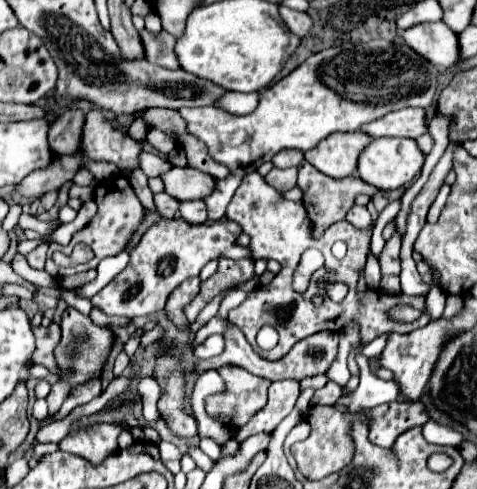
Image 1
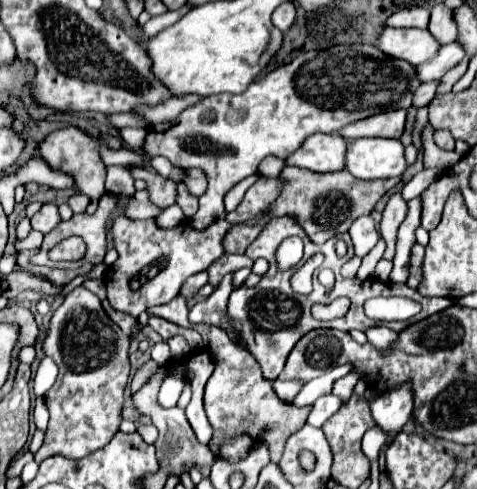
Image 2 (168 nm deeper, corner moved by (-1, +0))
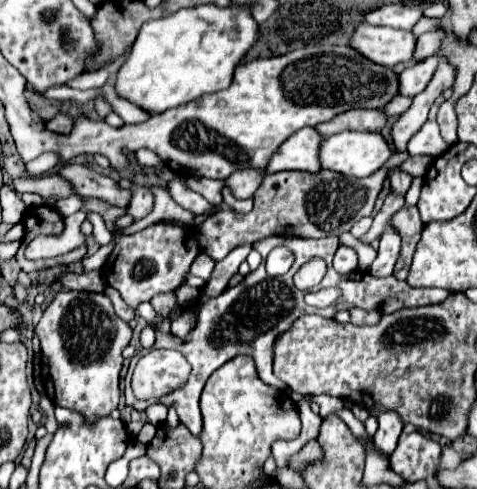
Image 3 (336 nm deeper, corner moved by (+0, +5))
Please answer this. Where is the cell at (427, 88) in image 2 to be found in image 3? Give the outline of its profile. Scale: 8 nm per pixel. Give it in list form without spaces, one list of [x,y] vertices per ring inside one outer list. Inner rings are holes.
[[[394,97],[390,103],[386,103],[384,105],[384,113],[386,113],[386,117],[392,117],[392,115],[402,115],[408,107],[410,107],[410,101],[412,99],[408,99],[408,97]]]

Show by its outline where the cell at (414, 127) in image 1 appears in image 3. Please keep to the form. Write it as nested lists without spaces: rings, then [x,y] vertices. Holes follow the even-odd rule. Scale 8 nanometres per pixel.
[[[350,109],[326,123],[316,125],[316,131],[322,137],[330,137],[340,131],[380,131],[384,125],[386,115],[380,109]]]

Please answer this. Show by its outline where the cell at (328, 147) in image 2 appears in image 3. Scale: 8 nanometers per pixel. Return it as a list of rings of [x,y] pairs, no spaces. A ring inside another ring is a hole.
[[[304,127],[290,135],[270,157],[266,165],[266,173],[278,173],[278,171],[310,171],[316,173],[320,171],[318,165],[318,145],[322,137],[318,135],[316,129]]]

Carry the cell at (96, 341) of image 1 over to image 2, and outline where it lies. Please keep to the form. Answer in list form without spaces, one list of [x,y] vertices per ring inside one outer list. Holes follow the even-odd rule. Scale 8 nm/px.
[[[75,288],[55,310],[43,350],[59,366],[55,386],[45,394],[49,408],[49,426],[43,446],[37,450],[37,464],[45,458],[63,454],[67,458],[85,458],[103,448],[121,424],[123,390],[129,380],[129,338],[101,308],[99,298]]]

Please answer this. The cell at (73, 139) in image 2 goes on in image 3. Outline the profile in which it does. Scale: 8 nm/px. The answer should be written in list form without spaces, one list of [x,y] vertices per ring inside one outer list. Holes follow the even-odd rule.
[[[58,113],[46,123],[46,127],[50,129],[50,131],[56,131],[56,133],[70,133],[70,119],[68,117],[58,117]]]

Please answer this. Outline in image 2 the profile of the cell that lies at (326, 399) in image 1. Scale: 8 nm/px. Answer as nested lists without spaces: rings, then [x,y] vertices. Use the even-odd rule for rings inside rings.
[[[181,295],[176,296],[169,304],[147,310],[149,316],[159,316],[159,318],[175,322],[183,328],[197,330],[203,336],[207,352],[215,360],[215,372],[211,374],[207,386],[205,386],[205,412],[213,426],[213,440],[209,442],[211,452],[219,458],[241,460],[241,458],[245,458],[247,450],[257,440],[263,440],[269,444],[271,460],[279,462],[281,454],[283,454],[285,440],[305,424],[305,420],[311,412],[311,406],[295,408],[291,404],[281,402],[277,398],[277,394],[273,392],[273,380],[267,380],[263,376],[259,362],[249,354],[247,348],[233,344],[227,338],[227,334],[223,334],[223,330],[219,330],[211,324],[191,324],[188,312],[187,301]],[[287,422],[289,422],[289,428],[283,428],[283,426],[287,426]],[[265,428],[269,428],[269,432],[263,432]]]

